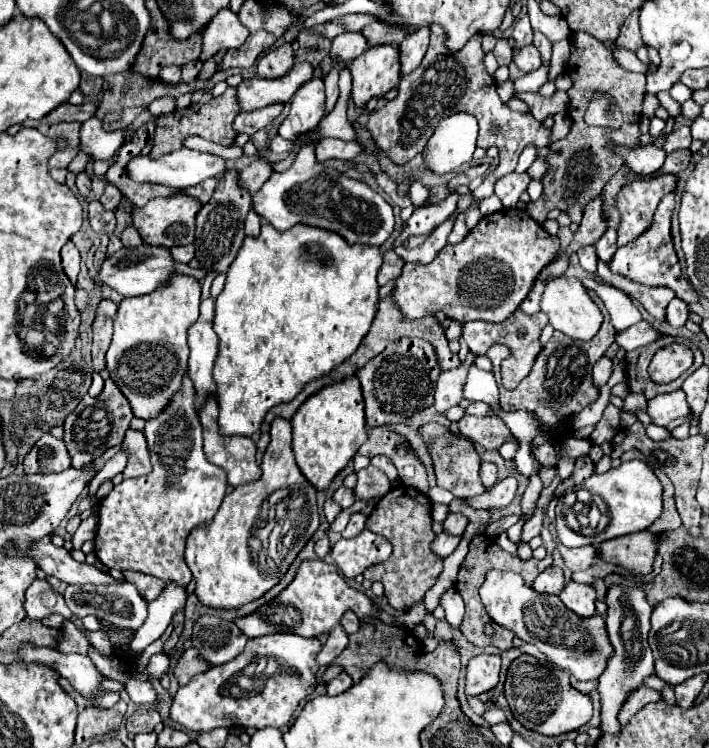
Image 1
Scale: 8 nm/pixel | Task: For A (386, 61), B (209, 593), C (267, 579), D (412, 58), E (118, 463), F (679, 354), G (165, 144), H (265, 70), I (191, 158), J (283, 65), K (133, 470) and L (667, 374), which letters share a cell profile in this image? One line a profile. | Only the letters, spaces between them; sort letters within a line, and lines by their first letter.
A
B C
D
E
F L
G
H J
I
K

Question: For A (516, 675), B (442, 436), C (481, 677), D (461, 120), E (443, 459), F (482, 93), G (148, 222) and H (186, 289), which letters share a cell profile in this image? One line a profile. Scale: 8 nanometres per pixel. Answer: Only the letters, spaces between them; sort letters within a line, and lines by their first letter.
A
B E
C
D
F
G
H

